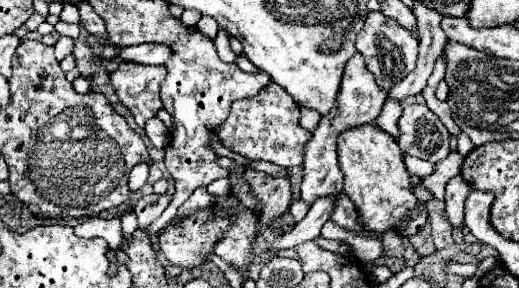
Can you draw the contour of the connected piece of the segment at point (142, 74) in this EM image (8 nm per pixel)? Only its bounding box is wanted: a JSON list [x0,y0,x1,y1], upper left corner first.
[111,61,165,127]

